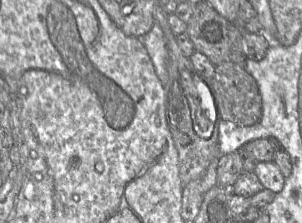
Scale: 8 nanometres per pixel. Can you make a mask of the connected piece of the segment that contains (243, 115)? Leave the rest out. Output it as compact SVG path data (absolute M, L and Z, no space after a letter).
M234 62L217 65L211 88L222 120L237 126L253 126L261 120L260 90L243 66Z

